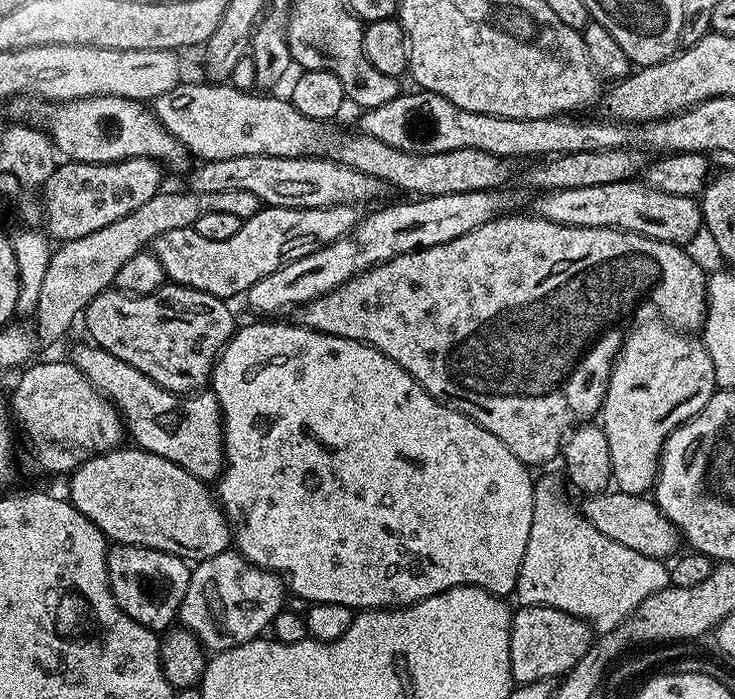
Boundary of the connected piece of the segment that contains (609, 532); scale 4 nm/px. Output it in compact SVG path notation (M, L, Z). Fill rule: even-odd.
M619 490L588 494L583 499L584 517L588 519L590 526L602 530L606 538L614 538L614 542L622 542L622 546L630 546L630 550L638 550L638 554L646 554L655 560L667 561L677 555L676 547L681 547L682 537L657 507L655 499L647 495L626 494Z

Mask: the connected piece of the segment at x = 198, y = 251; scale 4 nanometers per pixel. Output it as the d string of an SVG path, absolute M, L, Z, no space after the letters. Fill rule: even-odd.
M353 205L326 206L325 208L269 208L261 207L260 211L241 223L238 234L225 238L223 242L214 242L211 238L202 238L195 227L180 230L169 230L151 241L151 251L156 253L158 262L162 262L165 277L173 284L181 284L194 290L202 290L206 294L219 296L221 300L231 301L231 296L243 297L258 282L258 278L266 278L266 274L274 274L281 264L289 264L298 258L306 258L306 254L314 254L314 250L322 250L322 246L330 246L330 242L338 242L347 232L352 231L360 223L362 216Z

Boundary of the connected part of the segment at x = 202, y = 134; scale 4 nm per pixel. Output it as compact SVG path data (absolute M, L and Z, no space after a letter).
M181 82L174 86L174 90L170 90L166 94L162 94L154 102L154 111L158 122L170 134L182 142L182 146L188 148L189 153L193 157L199 158L201 161L217 160L218 158L234 158L242 154L270 154L274 158L298 158L299 156L324 156L328 160L333 160L339 164L350 166L354 170L362 170L362 174L370 174L370 178L378 178L382 182L388 184L389 189L396 190L401 188L402 191L408 192L404 194L411 194L413 197L419 198L421 196L437 196L438 194L462 194L463 192L473 192L474 190L490 190L491 188L498 188L509 183L507 163L502 162L501 157L494 154L486 154L486 150L446 150L446 154L410 154L402 150L394 150L394 146L386 146L386 142L378 142L378 138L373 136L366 136L363 133L356 132L354 136L343 136L338 129L332 128L333 126L327 120L315 120L314 118L306 118L306 114L302 114L302 110L298 110L292 105L291 99L280 96L272 96L276 94L257 94L255 91L249 90L243 92L234 87L230 82L207 82L208 84L187 84Z

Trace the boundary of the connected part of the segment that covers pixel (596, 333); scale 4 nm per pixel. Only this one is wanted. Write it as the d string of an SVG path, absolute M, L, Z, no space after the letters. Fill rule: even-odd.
M535 214L524 215L500 216L478 226L478 230L470 230L470 234L462 234L462 238L454 238L454 242L414 250L410 254L402 254L393 260L375 264L370 270L330 290L330 294L322 294L322 298L303 305L299 309L298 320L303 327L315 332L350 338L377 348L382 354L386 354L386 358L398 362L398 366L409 372L438 402L466 414L471 420L478 422L478 426L490 430L490 434L494 434L498 442L506 442L506 450L510 450L514 458L535 466L548 464L555 456L557 459L568 433L581 422L591 421L603 406L606 386L612 373L612 361L624 345L626 335L625 329L620 329L620 316L630 315L632 307L639 300L649 300L656 307L655 315L663 323L677 330L699 329L708 312L708 276L703 266L688 253L689 249L678 244L655 240L637 232L624 232L621 228L562 226L558 222L543 220Z

